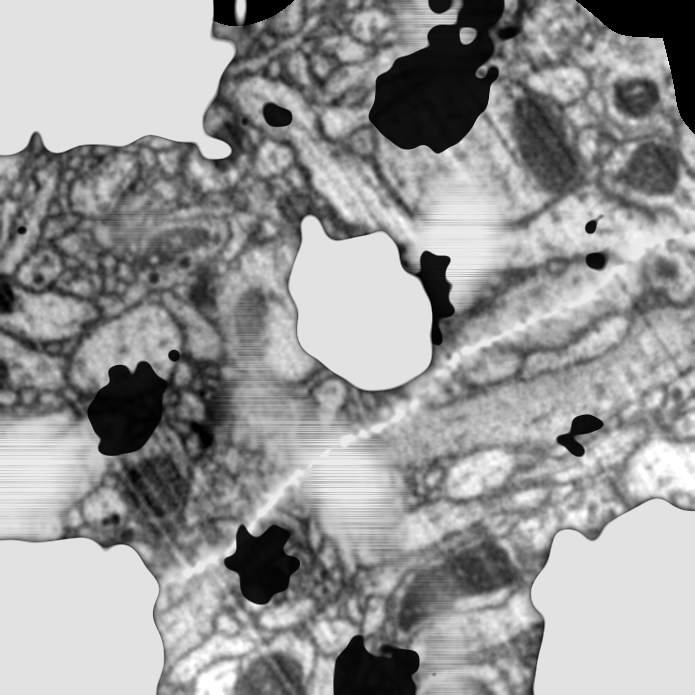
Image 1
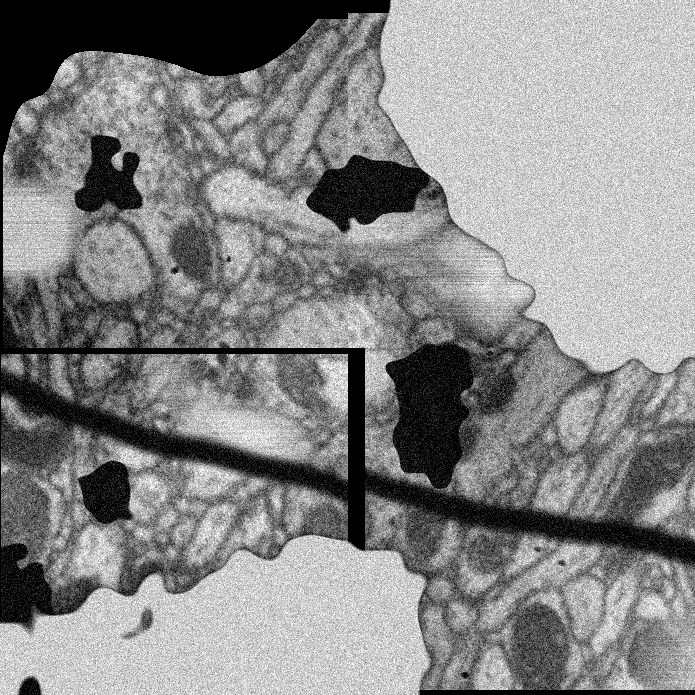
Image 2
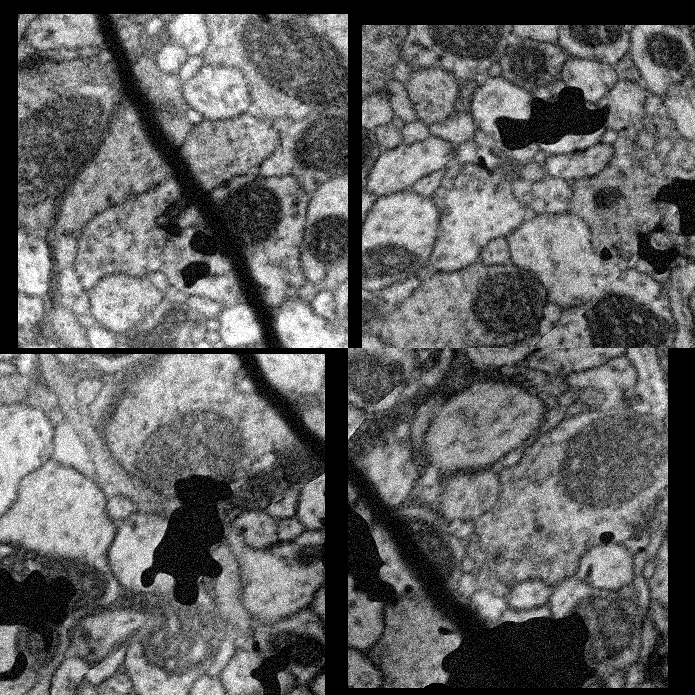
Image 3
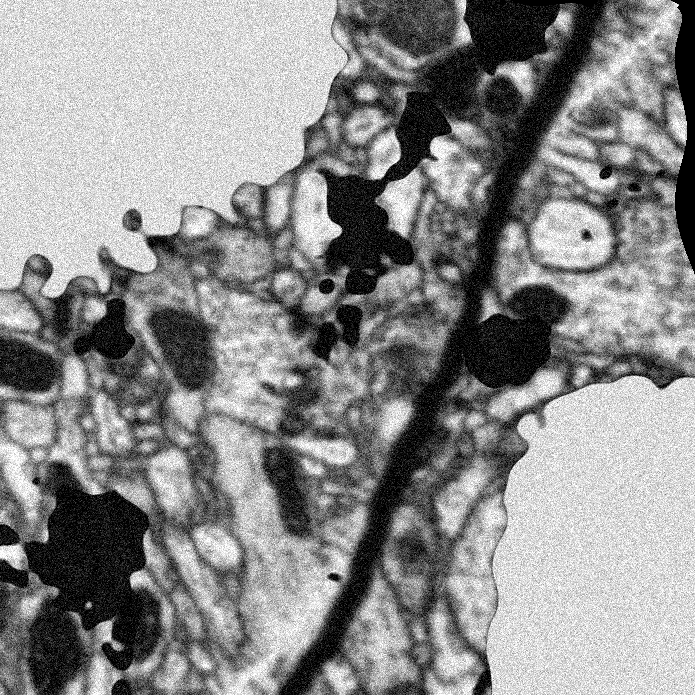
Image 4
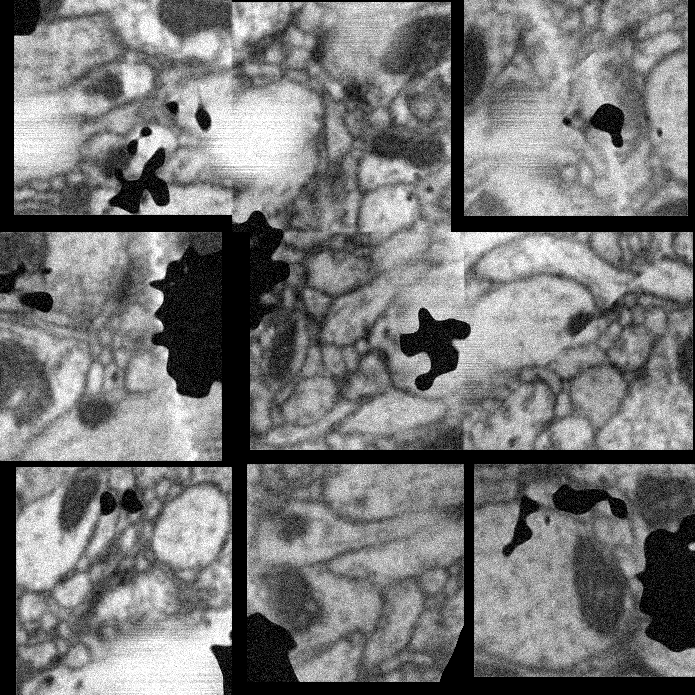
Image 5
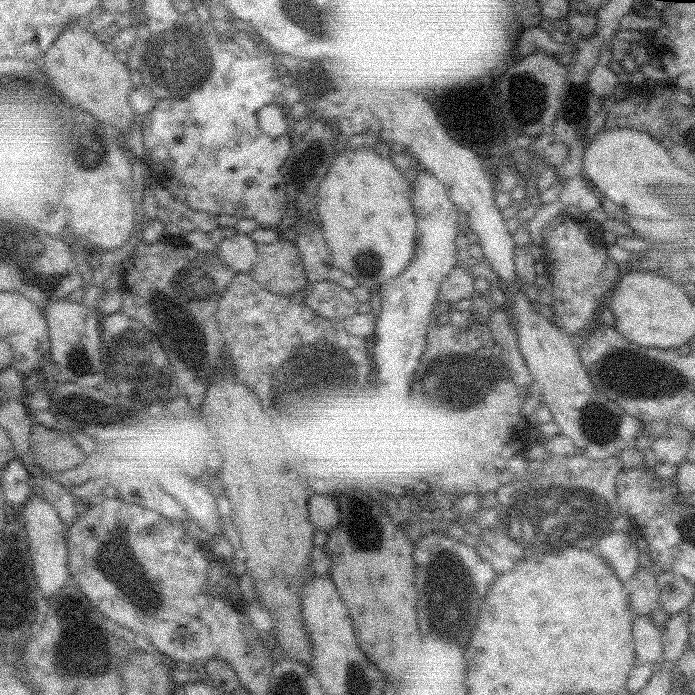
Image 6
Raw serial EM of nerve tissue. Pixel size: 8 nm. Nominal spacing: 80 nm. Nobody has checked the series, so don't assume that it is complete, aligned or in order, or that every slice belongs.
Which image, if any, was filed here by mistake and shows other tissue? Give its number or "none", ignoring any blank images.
3

